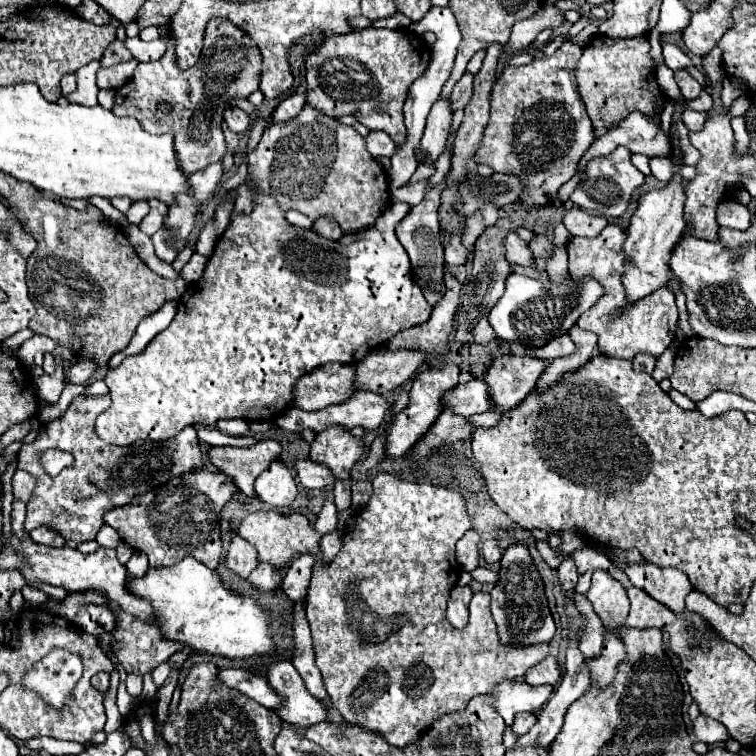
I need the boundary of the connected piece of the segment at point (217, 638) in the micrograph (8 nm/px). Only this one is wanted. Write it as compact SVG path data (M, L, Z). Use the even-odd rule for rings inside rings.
M184 558L170 568L148 568L140 578L128 576L128 590L150 602L150 622L160 626L162 636L180 642L190 654L248 658L274 652L272 638L266 630L266 610L262 610L252 598L226 590L220 576L194 558Z

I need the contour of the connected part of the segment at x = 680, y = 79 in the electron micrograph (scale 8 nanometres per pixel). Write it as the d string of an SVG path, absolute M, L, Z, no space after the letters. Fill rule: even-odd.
M684 70L674 72L674 80L676 80L676 84L680 86L680 90L682 90L684 98L694 100L694 98L698 98L698 96L700 96L700 92L702 92L702 84L700 84L700 82L696 82L688 72L684 72Z

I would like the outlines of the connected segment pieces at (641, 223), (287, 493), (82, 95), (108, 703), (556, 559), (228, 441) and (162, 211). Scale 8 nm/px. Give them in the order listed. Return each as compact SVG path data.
M674 174L672 180L664 188L646 192L640 198L638 208L630 220L628 240L624 246L624 252L630 260L626 264L626 274L622 278L622 284L626 288L630 302L652 294L660 286L666 286L666 282L672 278L672 272L668 268L668 260L670 260L674 246L680 242L682 230L686 228L684 214L682 214L686 194L684 194L682 182L684 182L684 178L680 174Z
M272 462L258 478L256 478L256 494L262 502L270 506L288 506L296 498L296 482L292 472L282 466L282 462Z
M90 62L84 68L76 70L76 78L78 78L78 88L70 94L66 94L68 102L78 102L84 106L96 106L96 94L98 94L98 86L96 86L96 72L100 68L100 62Z
M114 664L114 670L112 671L112 674L110 674L110 688L104 698L104 708L107 717L106 728L104 728L104 732L106 732L106 734L110 734L110 732L118 730L118 728L122 726L122 722L124 722L124 718L122 718L122 714L118 712L118 706L116 705L119 682L120 674Z
M536 541L536 547L539 550L540 554L544 561L553 569L557 569L561 562L563 561L563 555L558 555L552 550L547 541Z
M208 428L208 432L200 432L198 438L202 442L208 442L210 446L252 446L258 442L256 436L248 434L248 436L230 436L230 434L224 434L216 428Z
M152 199L149 202L150 214L140 222L140 230L148 236L152 236L156 230L160 230L164 226L164 216L168 212L168 206L164 202L158 202L156 199Z

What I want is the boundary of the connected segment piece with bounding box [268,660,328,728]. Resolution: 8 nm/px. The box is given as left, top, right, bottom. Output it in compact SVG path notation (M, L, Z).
M278 660L270 664L268 684L272 686L274 692L286 696L286 704L274 710L276 714L280 714L282 722L296 728L308 728L312 724L328 720L322 702L306 690L302 676L298 674L290 660Z

